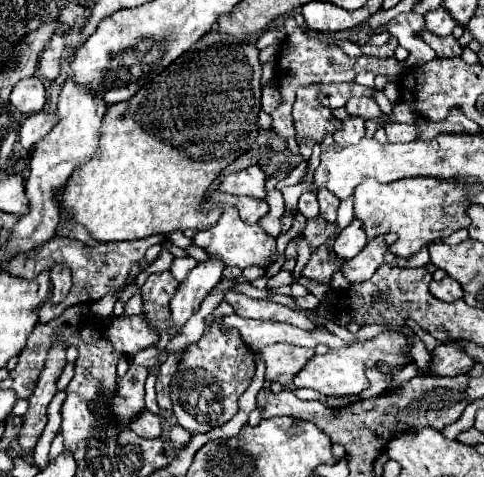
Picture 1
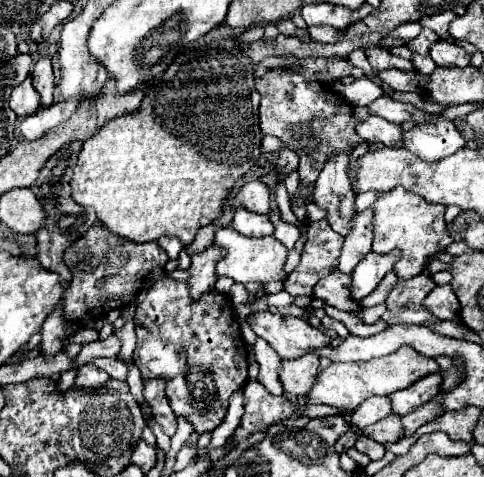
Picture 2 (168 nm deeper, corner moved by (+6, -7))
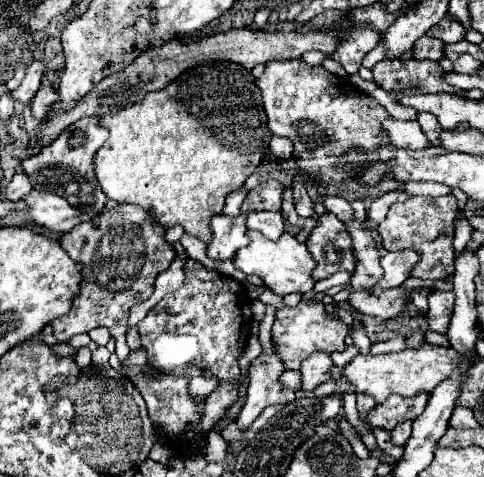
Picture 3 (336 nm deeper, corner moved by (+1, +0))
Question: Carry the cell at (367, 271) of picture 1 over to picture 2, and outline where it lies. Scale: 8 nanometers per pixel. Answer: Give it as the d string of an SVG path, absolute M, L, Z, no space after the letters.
M394 250L390 254L374 254L370 252L352 272L352 298L362 300L366 298L378 284L380 280L394 268L396 260L400 260L400 252Z

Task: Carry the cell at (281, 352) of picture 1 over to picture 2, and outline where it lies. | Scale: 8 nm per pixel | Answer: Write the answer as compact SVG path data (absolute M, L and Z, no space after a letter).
M316 352L296 360L284 360L280 368L280 380L284 384L284 392L290 396L308 394L308 388L312 388L318 370L320 370L320 358Z

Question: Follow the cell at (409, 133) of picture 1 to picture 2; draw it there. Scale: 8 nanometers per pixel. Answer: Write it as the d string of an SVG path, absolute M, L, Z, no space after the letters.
M438 118L432 122L422 122L422 128L408 130L402 146L416 152L422 160L436 162L466 148L466 144L466 138L460 136L452 120Z

